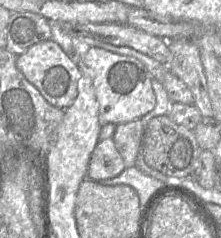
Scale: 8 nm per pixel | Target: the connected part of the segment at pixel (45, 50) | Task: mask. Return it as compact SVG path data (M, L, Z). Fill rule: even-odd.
M47 40L29 47L16 57L16 65L24 77L52 106L65 110L76 99L81 72L72 58L54 41Z

